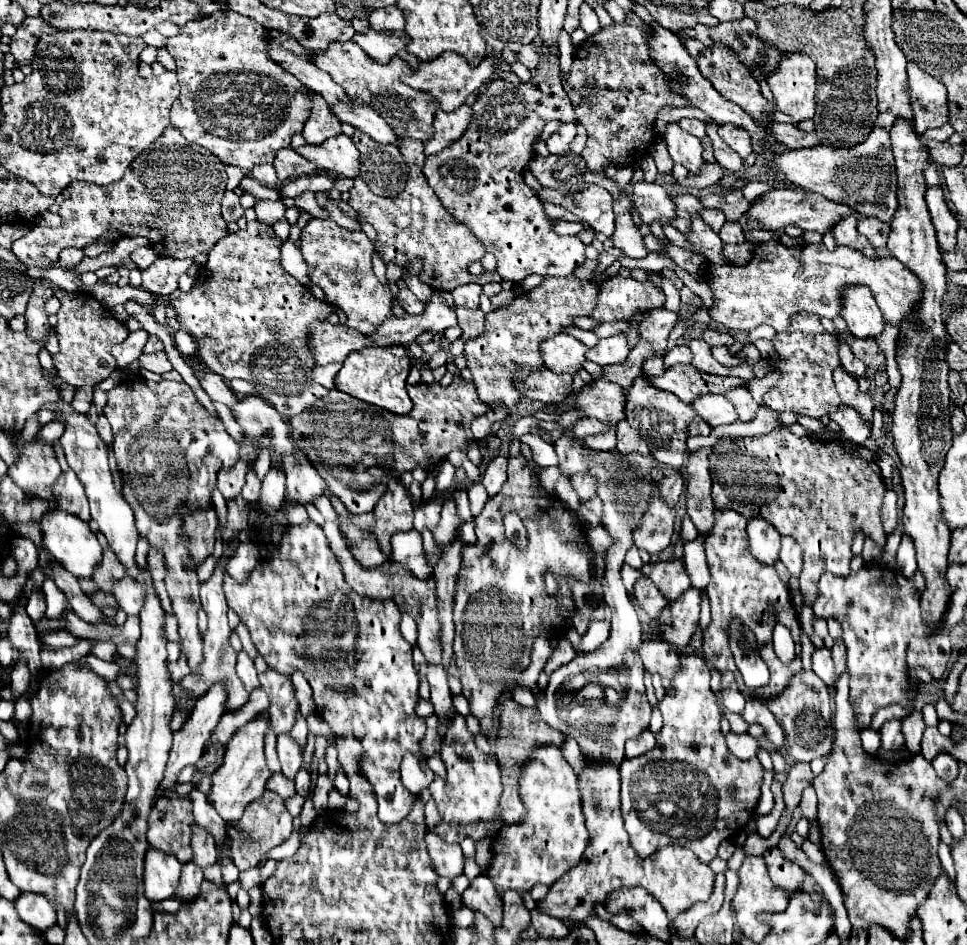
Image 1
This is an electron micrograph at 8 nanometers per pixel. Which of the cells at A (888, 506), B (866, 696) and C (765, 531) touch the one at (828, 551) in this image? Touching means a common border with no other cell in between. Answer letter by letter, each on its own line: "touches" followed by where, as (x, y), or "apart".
A: touches (880, 516)
B: touches (818, 582)
C: touches (772, 524)

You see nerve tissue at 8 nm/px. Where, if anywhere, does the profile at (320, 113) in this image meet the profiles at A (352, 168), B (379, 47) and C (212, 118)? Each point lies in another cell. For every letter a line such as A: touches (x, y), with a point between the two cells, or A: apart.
A: touches (324, 140)
B: apart
C: touches (308, 114)

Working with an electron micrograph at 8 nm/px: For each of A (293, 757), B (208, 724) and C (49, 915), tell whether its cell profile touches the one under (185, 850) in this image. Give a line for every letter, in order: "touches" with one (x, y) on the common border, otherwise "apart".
A: apart
B: touches (164, 790)
C: apart

